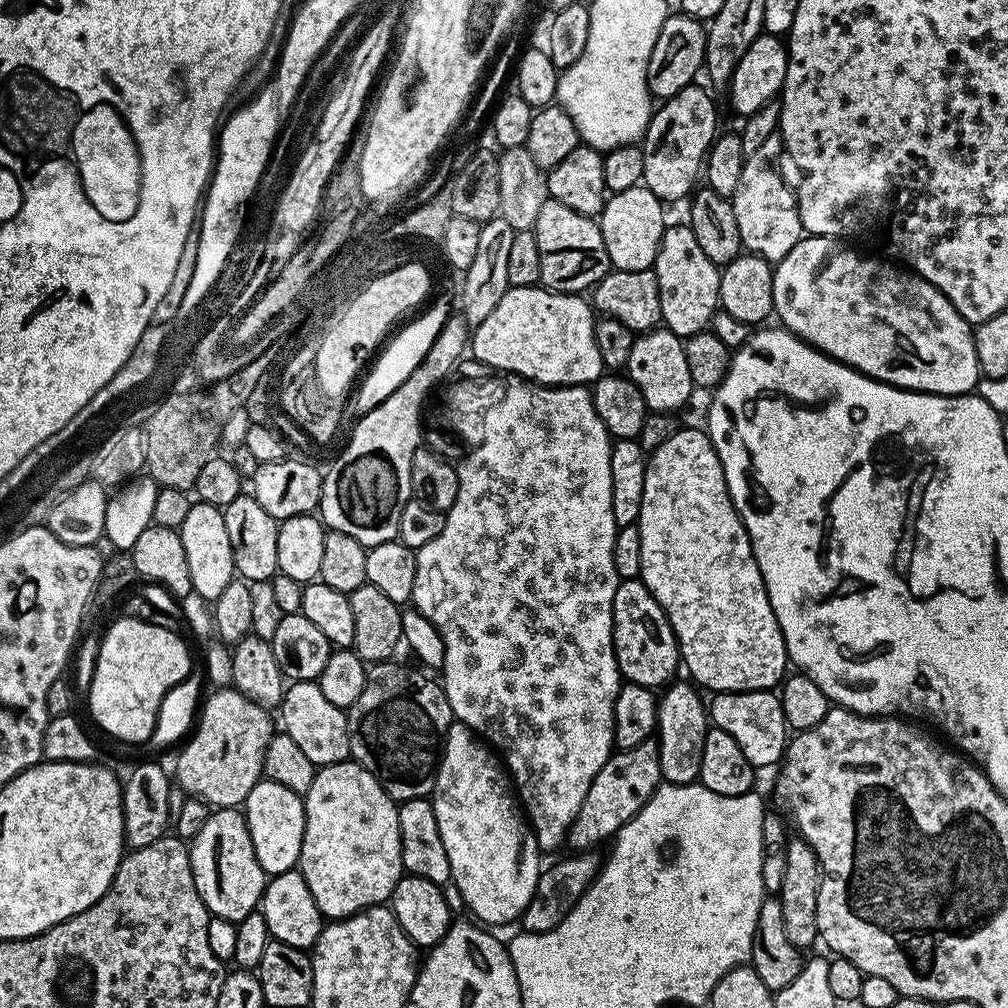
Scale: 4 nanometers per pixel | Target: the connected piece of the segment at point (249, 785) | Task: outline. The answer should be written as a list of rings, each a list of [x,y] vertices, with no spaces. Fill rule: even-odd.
[[[217,687],[212,693],[208,701],[203,701],[194,731],[187,737],[188,745],[176,760],[174,780],[189,797],[202,800],[213,809],[234,808],[243,805],[262,778],[264,751],[274,729],[269,709],[255,704],[235,688]]]

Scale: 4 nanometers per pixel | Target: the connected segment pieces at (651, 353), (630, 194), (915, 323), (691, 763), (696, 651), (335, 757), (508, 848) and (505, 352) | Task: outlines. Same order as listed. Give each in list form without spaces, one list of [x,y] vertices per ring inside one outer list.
[[[657,326],[651,332],[639,333],[630,346],[626,375],[642,390],[649,412],[679,413],[679,408],[691,398],[694,385],[686,362],[684,340],[675,336],[668,327]]]
[[[643,186],[612,192],[605,200],[598,223],[602,230],[602,242],[606,242],[606,254],[610,254],[615,271],[629,272],[653,267],[666,227],[664,208],[662,201]]]
[[[805,235],[786,258],[778,261],[773,271],[775,319],[780,319],[777,321],[783,327],[810,347],[825,352],[831,360],[842,362],[871,380],[907,388],[909,392],[933,392],[936,396],[971,393],[982,379],[973,325],[958,314],[937,288],[915,272],[879,255],[859,256],[836,244],[839,243],[830,236]]]
[[[669,683],[663,689],[656,705],[654,739],[658,746],[660,775],[670,784],[695,784],[700,779],[702,742],[706,742],[710,716],[706,711],[705,701],[704,704],[700,701],[701,693],[691,683],[688,683],[689,685],[676,683]]]
[[[681,427],[679,432],[666,438],[666,442],[662,442],[662,446],[658,446],[650,453],[648,469],[646,470],[646,486],[642,486],[642,510],[640,511],[638,527],[642,538],[642,566],[640,567],[639,579],[644,581],[644,585],[648,587],[650,594],[658,602],[658,606],[662,606],[662,610],[676,635],[676,645],[680,647],[683,667],[685,669],[688,667],[689,674],[693,676],[691,679],[701,689],[709,688],[709,693],[712,694],[718,692],[763,692],[775,689],[785,679],[784,667],[789,667],[790,664],[786,642],[782,638],[778,618],[770,606],[770,598],[766,594],[764,579],[752,553],[752,543],[748,537],[748,531],[730,498],[730,490],[726,486],[726,474],[722,470],[718,450],[714,450],[707,431],[700,429],[699,432],[696,428]]]
[[[297,680],[289,683],[284,697],[278,705],[280,720],[284,723],[283,735],[294,738],[294,743],[302,749],[302,754],[317,766],[340,764],[351,757],[348,737],[348,718],[345,709],[334,706],[322,695],[319,683],[315,680]]]
[[[452,723],[448,733],[442,737],[442,755],[436,769],[436,789],[432,791],[430,799],[442,844],[450,858],[453,887],[460,890],[469,913],[473,913],[473,917],[483,925],[491,927],[519,921],[533,897],[542,871],[540,847],[536,835],[519,812],[501,761],[477,733],[462,723]]]
[[[543,286],[509,287],[508,292],[502,294],[502,302],[494,306],[494,311],[482,323],[475,325],[470,336],[470,356],[488,364],[497,373],[522,376],[525,380],[533,380],[535,384],[591,386],[606,372],[602,354],[598,354],[593,305],[583,295],[550,292]]]

